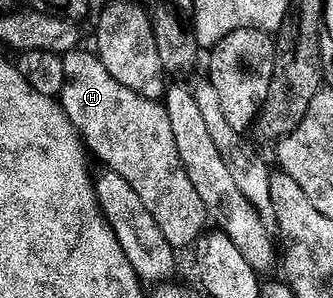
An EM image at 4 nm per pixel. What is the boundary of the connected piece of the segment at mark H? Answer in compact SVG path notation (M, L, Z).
M76 50L65 54L66 84L59 97L59 103L69 115L69 120L77 129L84 147L90 153L98 156L104 167L117 171L127 181L132 189L143 200L150 210L159 229L166 235L167 242L176 250L189 248L201 236L205 228L205 211L207 205L199 198L195 186L191 186L191 178L187 178L187 170L179 158L179 150L175 146L175 134L171 130L171 118L167 118L164 103L141 97L135 90L120 85L107 72L103 62L92 51Z

